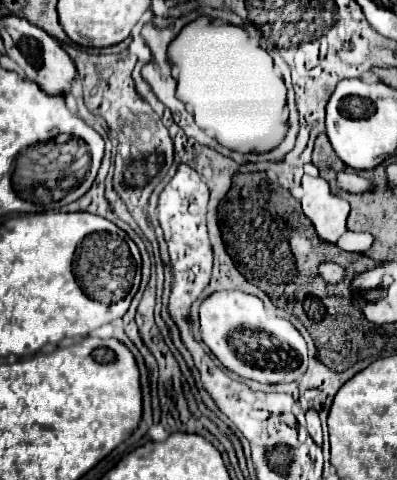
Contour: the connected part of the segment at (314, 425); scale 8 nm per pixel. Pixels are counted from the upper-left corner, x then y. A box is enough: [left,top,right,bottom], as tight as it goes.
[307,410,323,446]

